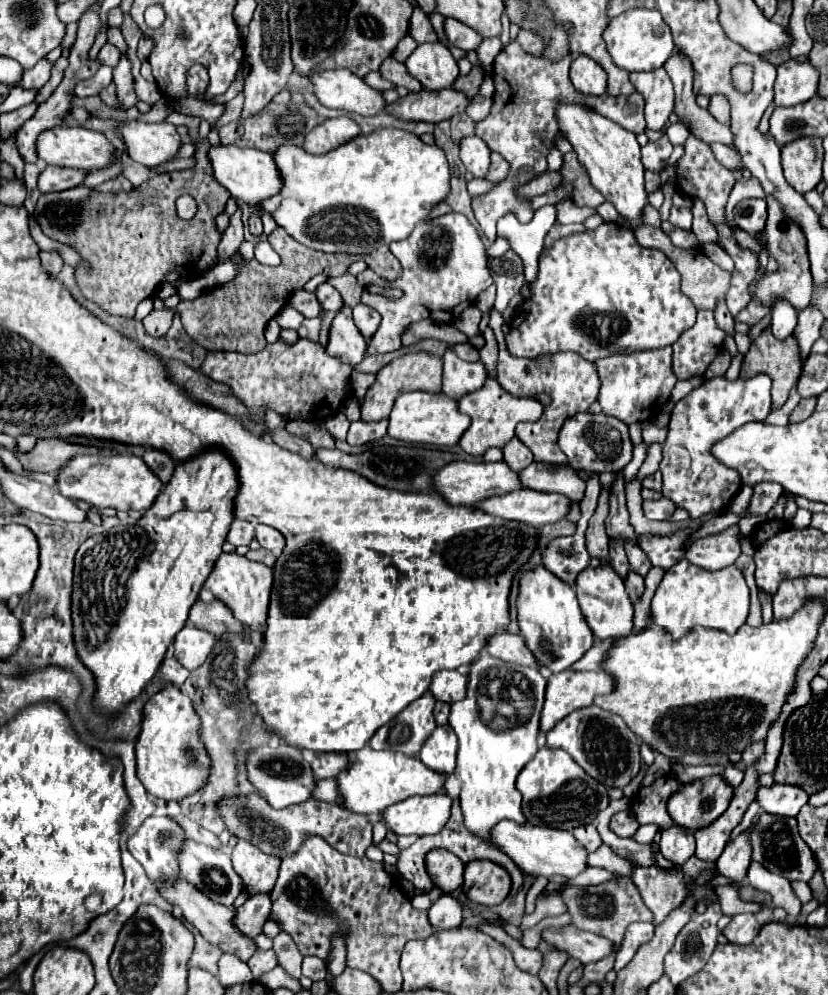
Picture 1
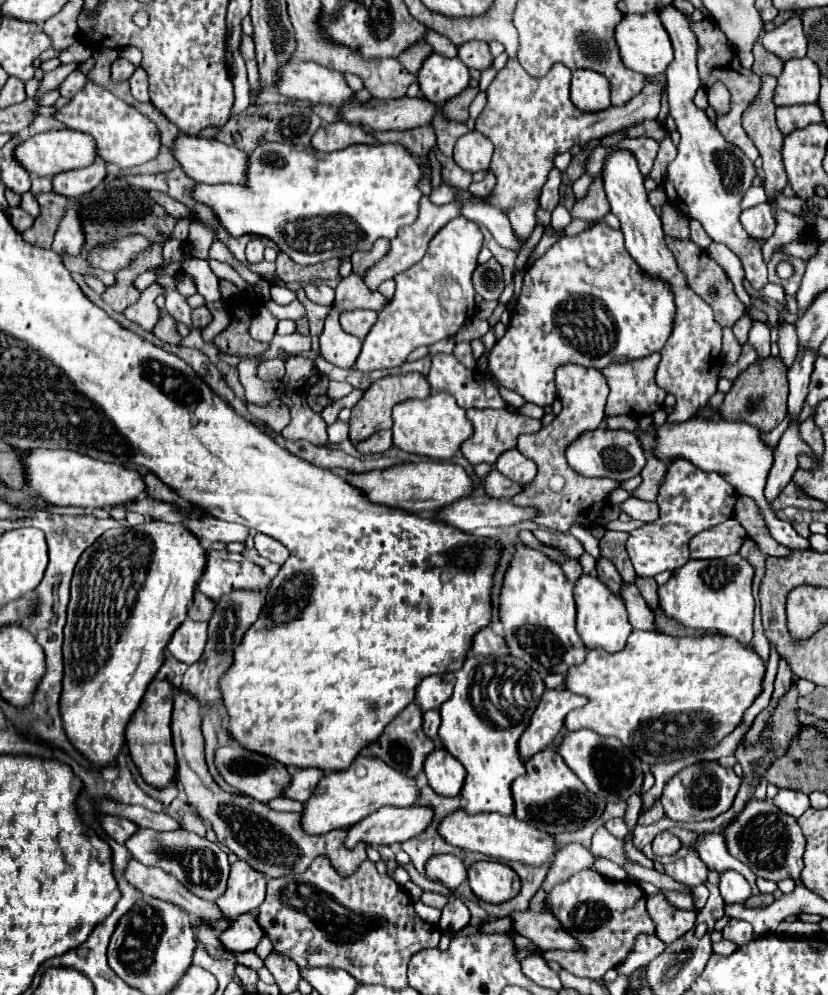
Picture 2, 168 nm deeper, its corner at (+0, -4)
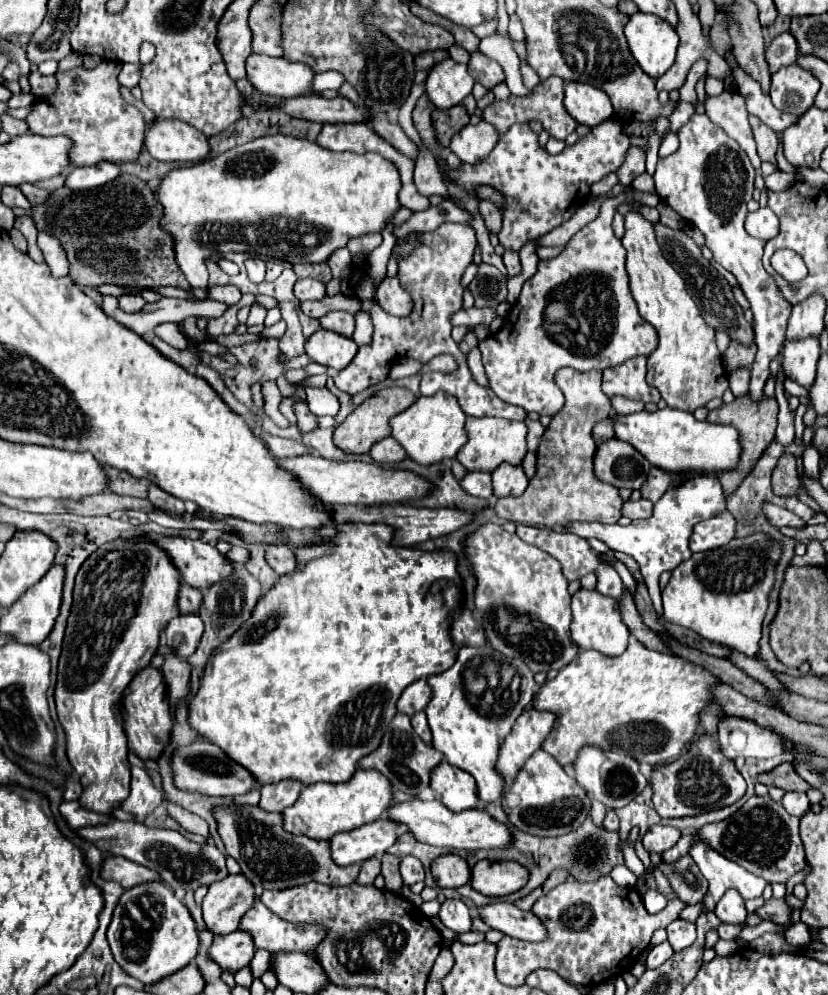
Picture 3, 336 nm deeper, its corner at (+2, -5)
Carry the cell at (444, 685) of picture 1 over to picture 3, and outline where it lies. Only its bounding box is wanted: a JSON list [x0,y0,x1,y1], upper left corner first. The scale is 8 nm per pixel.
[398,677,432,715]

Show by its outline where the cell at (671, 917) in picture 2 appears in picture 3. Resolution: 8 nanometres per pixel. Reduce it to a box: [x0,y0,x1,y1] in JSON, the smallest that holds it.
[666,919,696,951]

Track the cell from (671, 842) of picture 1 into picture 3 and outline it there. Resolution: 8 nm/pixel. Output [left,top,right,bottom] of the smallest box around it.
[642,825,680,853]

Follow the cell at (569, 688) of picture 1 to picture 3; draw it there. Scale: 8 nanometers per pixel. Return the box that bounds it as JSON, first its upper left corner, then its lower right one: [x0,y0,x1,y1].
[498,709,554,781]

